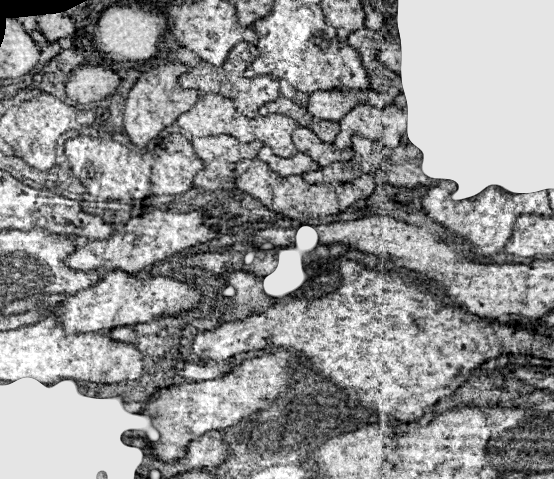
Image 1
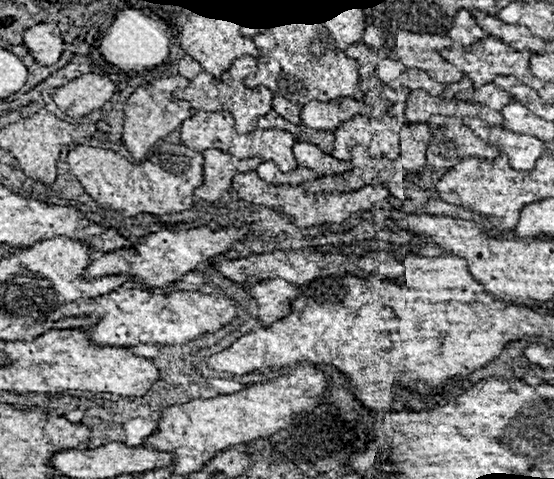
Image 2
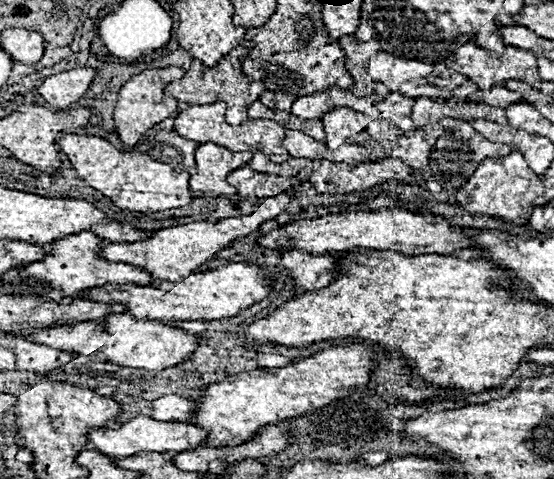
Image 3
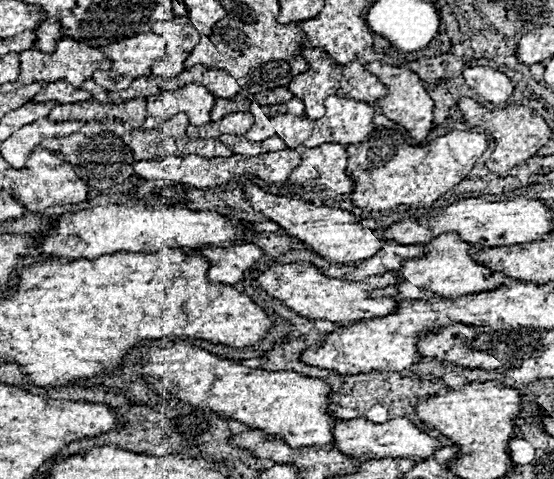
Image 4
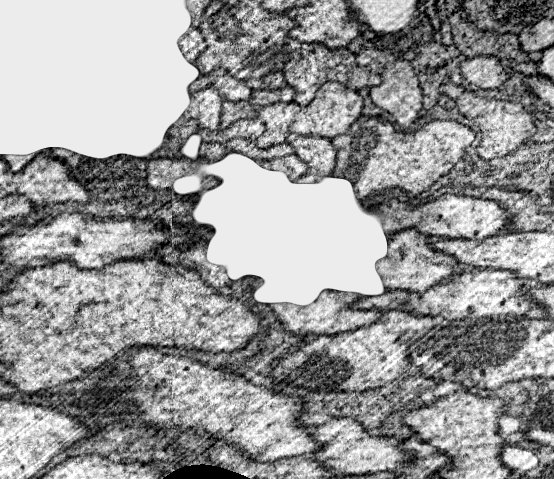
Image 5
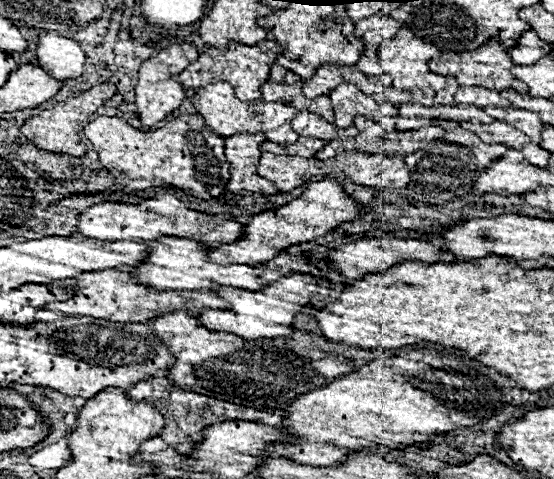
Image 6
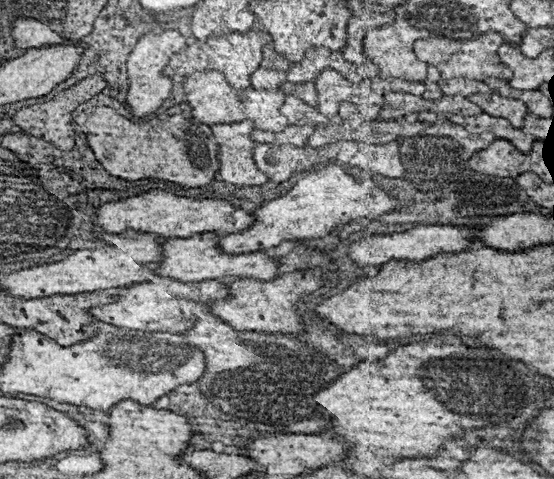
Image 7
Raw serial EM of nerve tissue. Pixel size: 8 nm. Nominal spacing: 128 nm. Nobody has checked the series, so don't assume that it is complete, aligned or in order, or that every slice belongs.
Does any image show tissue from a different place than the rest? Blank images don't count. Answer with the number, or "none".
none

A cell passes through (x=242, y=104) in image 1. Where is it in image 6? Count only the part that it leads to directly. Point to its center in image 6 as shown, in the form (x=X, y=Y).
(x=247, y=67)

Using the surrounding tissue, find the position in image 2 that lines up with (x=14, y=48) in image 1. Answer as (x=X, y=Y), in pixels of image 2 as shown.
(x=12, y=63)

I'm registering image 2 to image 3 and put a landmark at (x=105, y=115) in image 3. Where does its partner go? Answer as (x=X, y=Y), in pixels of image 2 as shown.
(x=114, y=121)

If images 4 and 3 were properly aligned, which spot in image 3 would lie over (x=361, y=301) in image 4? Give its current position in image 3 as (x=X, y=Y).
(x=194, y=301)

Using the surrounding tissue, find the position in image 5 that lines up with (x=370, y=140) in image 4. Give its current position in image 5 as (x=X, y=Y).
(x=361, y=131)

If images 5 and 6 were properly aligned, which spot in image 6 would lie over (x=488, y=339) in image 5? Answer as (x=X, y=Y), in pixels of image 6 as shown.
(x=65, y=339)

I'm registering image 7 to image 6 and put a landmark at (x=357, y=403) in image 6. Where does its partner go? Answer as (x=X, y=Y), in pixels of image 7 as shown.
(x=344, y=394)

